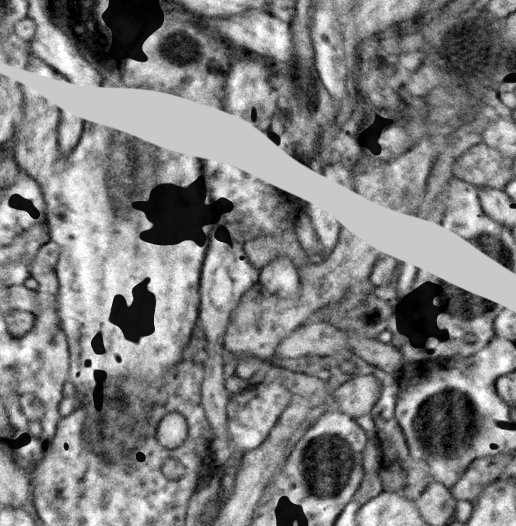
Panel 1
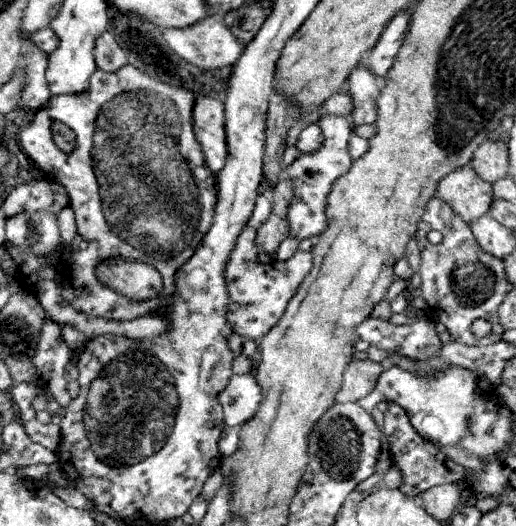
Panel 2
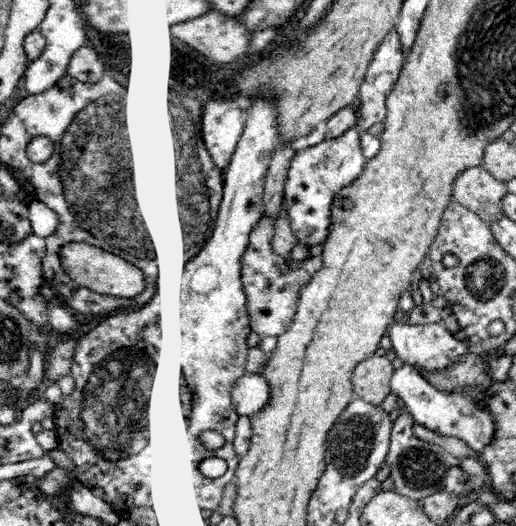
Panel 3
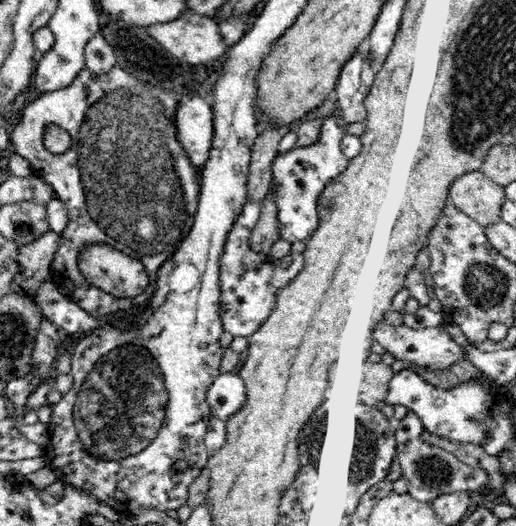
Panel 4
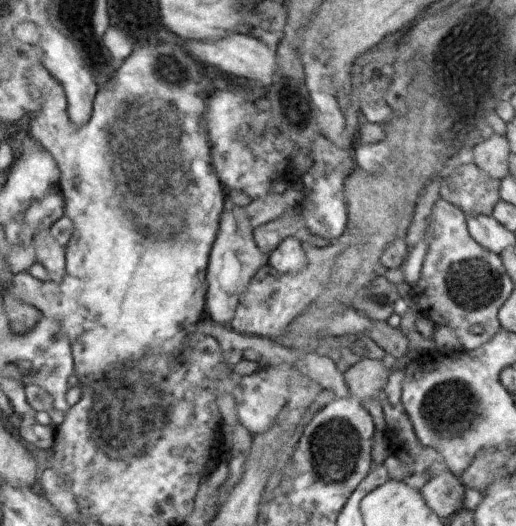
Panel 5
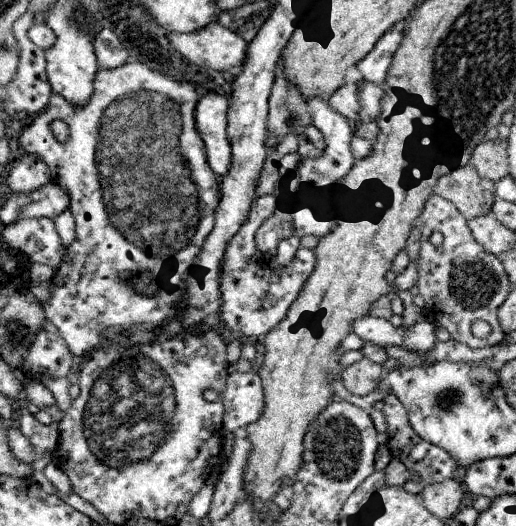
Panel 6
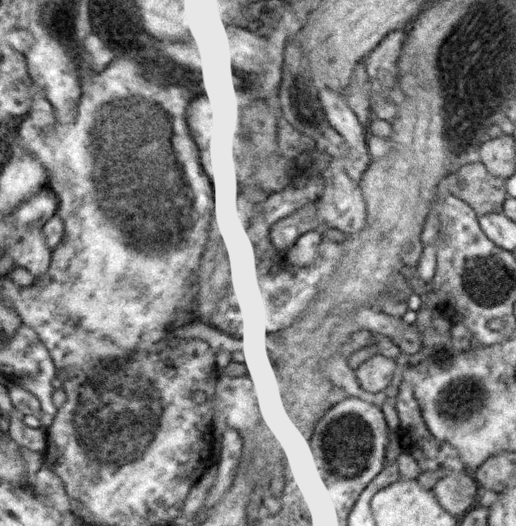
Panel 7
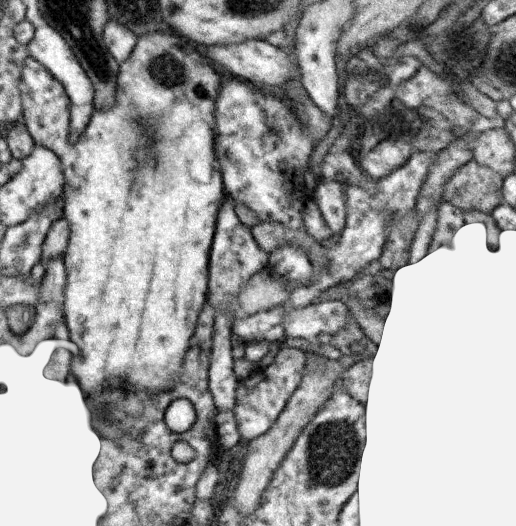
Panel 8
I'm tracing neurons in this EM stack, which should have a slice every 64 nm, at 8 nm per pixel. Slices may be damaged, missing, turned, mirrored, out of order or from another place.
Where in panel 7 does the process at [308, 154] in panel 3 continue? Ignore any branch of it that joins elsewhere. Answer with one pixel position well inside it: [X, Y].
[341, 205]

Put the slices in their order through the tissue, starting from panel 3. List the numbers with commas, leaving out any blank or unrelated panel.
3, 4, 2, 6, 7, 5, 1, 8

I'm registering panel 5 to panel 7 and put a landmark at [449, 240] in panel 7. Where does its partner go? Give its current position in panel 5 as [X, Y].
[436, 243]

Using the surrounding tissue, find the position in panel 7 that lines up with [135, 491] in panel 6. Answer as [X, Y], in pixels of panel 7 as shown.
[127, 493]

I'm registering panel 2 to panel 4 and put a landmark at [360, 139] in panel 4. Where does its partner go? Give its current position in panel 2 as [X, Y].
[365, 140]

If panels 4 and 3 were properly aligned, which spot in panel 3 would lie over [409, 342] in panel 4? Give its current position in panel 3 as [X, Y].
[412, 337]

